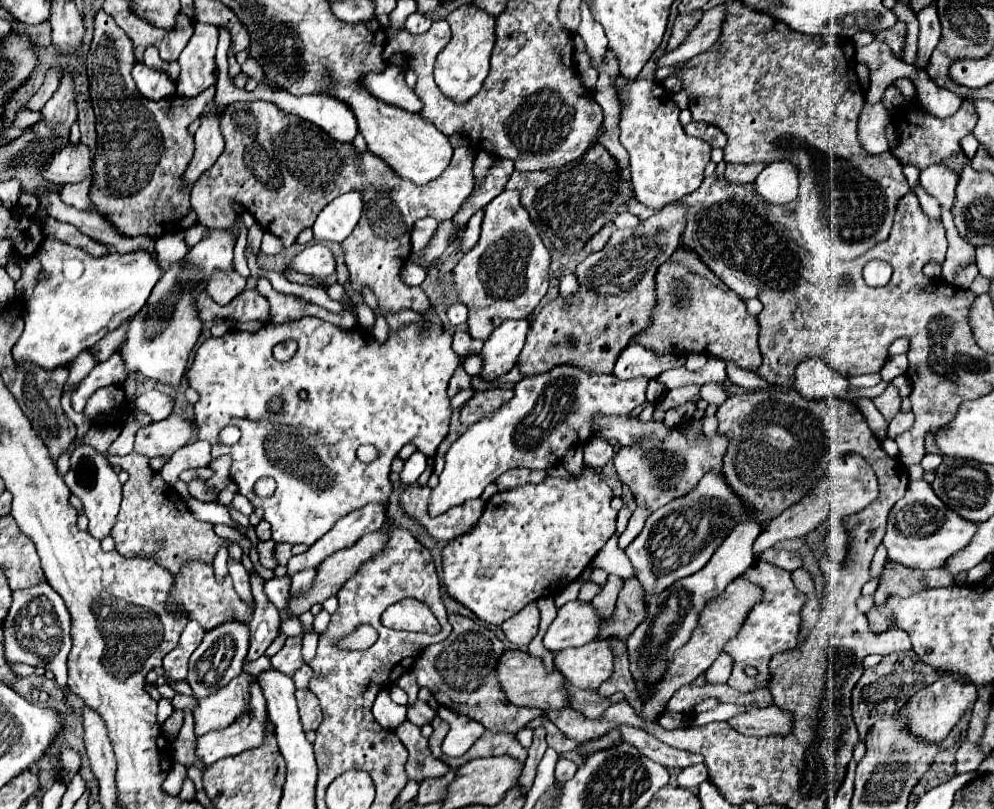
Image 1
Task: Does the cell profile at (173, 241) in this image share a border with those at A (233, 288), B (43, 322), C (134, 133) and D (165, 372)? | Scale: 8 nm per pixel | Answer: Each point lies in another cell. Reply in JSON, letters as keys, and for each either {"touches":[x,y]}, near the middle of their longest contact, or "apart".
{"A":"apart","B":{"touches":[159,263]},"C":{"touches":[168,233]},"D":{"touches":[179,261]}}

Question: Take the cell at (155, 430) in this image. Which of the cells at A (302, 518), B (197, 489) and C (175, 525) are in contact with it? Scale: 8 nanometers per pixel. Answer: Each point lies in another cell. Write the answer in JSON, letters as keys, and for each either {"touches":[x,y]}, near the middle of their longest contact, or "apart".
{"A":{"touches":[192,430]},"B":"apart","C":{"touches":[141,454]}}

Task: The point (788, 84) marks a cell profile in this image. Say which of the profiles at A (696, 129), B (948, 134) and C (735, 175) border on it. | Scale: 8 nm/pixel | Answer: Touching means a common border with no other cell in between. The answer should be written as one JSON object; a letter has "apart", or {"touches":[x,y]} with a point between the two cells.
{"A":{"touches":[717,128]},"B":{"touches":[895,157]},"C":{"touches":[745,163]}}

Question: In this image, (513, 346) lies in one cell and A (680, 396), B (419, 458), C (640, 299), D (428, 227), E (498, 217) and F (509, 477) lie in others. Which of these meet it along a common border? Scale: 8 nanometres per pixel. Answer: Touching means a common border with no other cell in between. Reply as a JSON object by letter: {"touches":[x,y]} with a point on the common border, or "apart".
{"A":"apart","B":"apart","C":{"touches":[524,343]},"D":"apart","E":{"touches":[501,323]},"F":"apart"}

